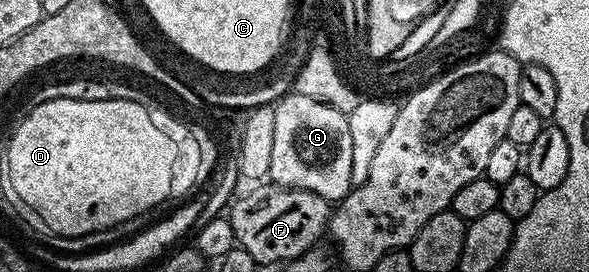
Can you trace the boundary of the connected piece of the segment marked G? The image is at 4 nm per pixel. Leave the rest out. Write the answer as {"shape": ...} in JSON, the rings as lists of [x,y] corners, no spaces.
{"shape":[[[295,92],[283,96],[273,108],[275,123],[269,180],[283,189],[303,189],[331,203],[341,201],[352,188],[352,135],[348,132],[346,114]]]}

